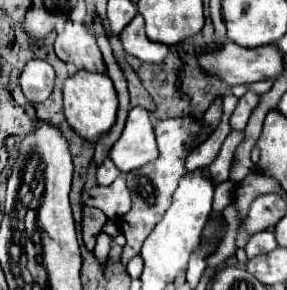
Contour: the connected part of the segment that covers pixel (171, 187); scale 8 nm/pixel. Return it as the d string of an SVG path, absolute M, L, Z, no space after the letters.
M190 116L160 120L154 126L154 136L156 136L156 144L158 144L158 158L146 166L140 166L138 170L132 170L126 174L126 184L128 184L130 194L132 194L132 208L128 214L124 214L120 218L120 230L126 236L122 264L126 264L132 256L140 254L140 248L142 248L146 236L152 232L152 228L162 220L164 212L168 210L172 194L178 186L178 180L182 178L182 174L186 174L184 160L190 152L190 148L186 148L186 144L192 144L196 140L198 130L200 130L200 122L190 118Z

